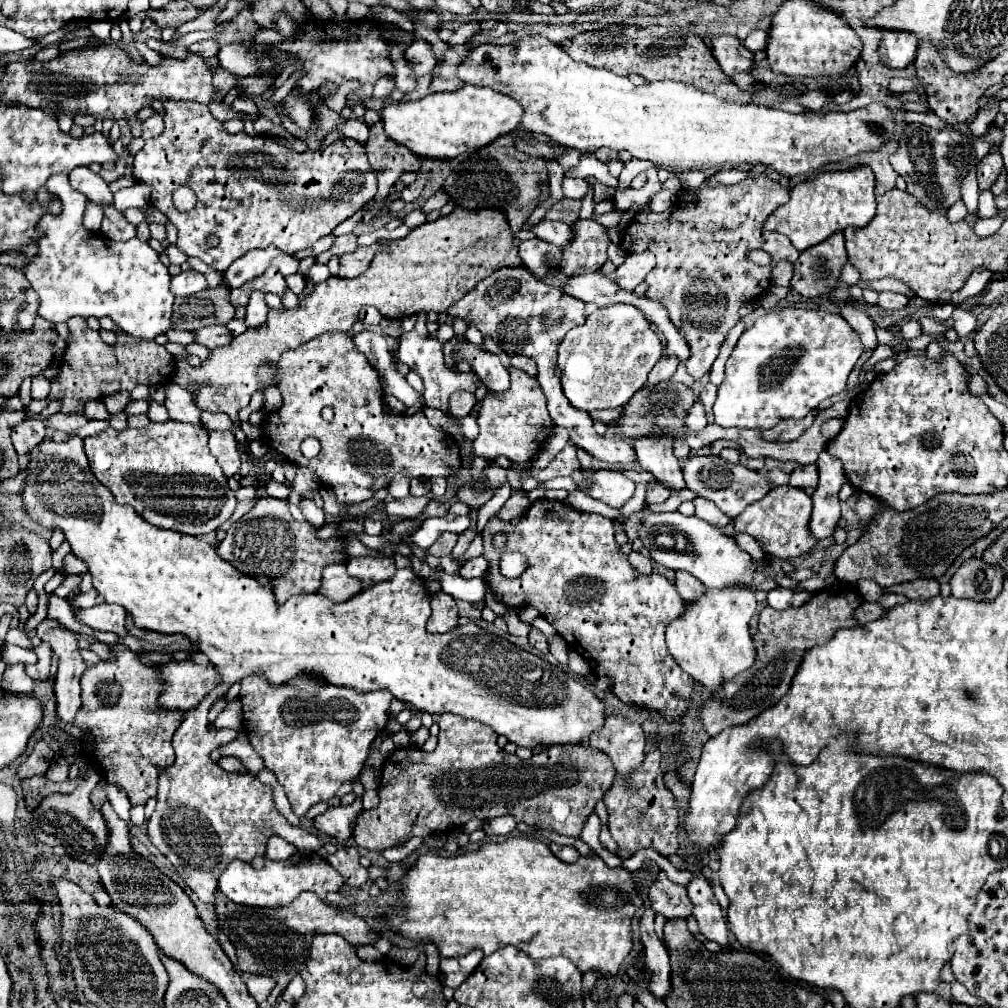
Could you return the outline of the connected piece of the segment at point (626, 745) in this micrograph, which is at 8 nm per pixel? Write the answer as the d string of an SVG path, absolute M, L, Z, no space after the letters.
M607 716L603 730L595 732L589 738L589 744L605 752L617 774L629 782L631 772L635 772L645 758L647 738L639 724L633 724L623 716Z

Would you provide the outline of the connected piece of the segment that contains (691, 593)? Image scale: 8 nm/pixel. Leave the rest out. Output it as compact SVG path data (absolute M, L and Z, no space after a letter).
M677 572L675 584L685 602L697 602L705 592L705 586L695 576L691 576L687 572Z

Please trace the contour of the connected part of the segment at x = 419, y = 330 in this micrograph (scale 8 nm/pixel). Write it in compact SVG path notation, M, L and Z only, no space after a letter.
M417 314L417 324L411 332L403 332L399 338L399 350L397 350L397 362L405 362L413 372L417 372L425 382L425 404L429 408L437 408L441 412L449 412L449 396L455 390L471 390L477 392L481 380L475 374L459 374L453 370L447 370L443 364L443 344L439 340L431 340L429 332L425 328L425 314Z

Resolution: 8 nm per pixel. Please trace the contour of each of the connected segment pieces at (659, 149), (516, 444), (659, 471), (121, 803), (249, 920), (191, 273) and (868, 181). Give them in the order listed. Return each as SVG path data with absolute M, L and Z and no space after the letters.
M525 36L511 46L485 44L469 50L469 58L457 70L459 78L473 86L489 86L501 94L517 100L525 110L525 130L541 132L551 140L591 152L597 148L611 148L613 152L629 152L637 160L651 160L669 170L697 170L697 168L739 168L739 166L765 166L773 168L781 176L813 174L823 164L843 162L849 156L861 152L877 152L885 142L893 140L895 116L887 104L869 104L853 112L803 112L789 114L757 106L753 102L729 102L715 94L707 94L695 86L679 82L653 82L635 86L625 76L617 76L603 68L591 68L583 62L575 62L561 46L549 42L543 36Z
M485 336L485 346L489 352L497 354L499 360L503 362L503 366L509 370L511 388L507 390L507 394L503 398L495 398L493 394L487 394L483 398L483 404L477 414L481 432L473 442L473 456L469 458L469 462L475 456L485 456L487 460L495 460L497 456L507 456L511 462L523 464L523 462L531 460L533 456L537 456L537 452L543 448L543 442L553 428L553 422L551 422L551 418L547 414L547 406L545 406L545 394L543 394L539 382L535 378L523 374L521 370L515 370L510 364L510 356L503 352L501 346L495 346L491 342L491 338L487 338L487 336Z
M649 434L649 436L637 436L633 438L633 448L635 448L635 454L637 454L637 460L639 464L651 472L657 480L665 482L671 486L671 490L681 490L685 488L685 482L683 482L683 474L681 474L681 468L679 468L679 460L673 456L673 438L669 434Z
M107 784L107 796L115 808L115 812L119 814L121 820L127 822L127 826L131 828L131 820L129 820L129 810L131 810L131 802L125 794L125 790L121 786L113 786L113 784Z
M219 892L215 914L217 920L221 922L219 926L237 948L241 970L245 974L263 974L273 976L277 980L275 990L267 998L271 1006L275 1004L277 996L283 992L287 982L291 982L291 978L299 974L299 966L303 966L307 958L313 934L339 934L353 946L367 946L379 940L379 934L363 918L357 918L347 910L333 908L311 892L299 894L291 904L283 908L267 908L267 910L259 910L253 906L249 908L239 906Z
M183 270L177 276L173 276L171 280L173 280L171 292L175 296L191 296L191 294L207 288L205 278L199 272L195 272L195 270Z
M859 166L847 172L819 174L815 180L801 182L789 192L791 200L767 218L765 230L785 234L791 240L791 244L799 252L803 252L827 240L835 232L843 232L845 228L867 226L877 210L873 188L875 188L875 176L867 166Z

